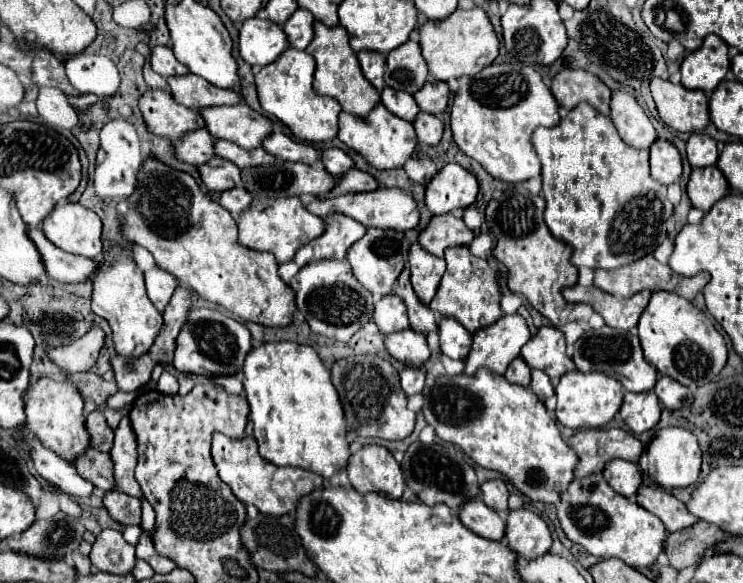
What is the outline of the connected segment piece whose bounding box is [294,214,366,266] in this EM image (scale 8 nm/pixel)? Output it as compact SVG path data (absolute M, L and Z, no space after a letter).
M332 214L324 222L326 222L326 232L310 240L296 252L294 260L298 262L298 266L306 266L308 262L324 258L342 260L346 258L348 248L354 242L358 242L366 232L366 228L358 220L344 214Z

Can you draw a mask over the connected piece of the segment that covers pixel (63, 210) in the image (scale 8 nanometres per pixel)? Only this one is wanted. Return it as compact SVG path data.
M58 204L44 220L42 230L46 238L64 252L84 258L96 258L102 252L102 222L96 212L80 204Z

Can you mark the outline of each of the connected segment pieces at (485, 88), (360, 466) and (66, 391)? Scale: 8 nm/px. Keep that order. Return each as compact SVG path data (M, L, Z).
M492 64L484 68L478 76L460 78L460 88L454 94L452 108L452 136L458 148L484 166L488 174L500 178L504 182L526 182L534 176L540 176L540 162L532 152L530 136L538 126L554 126L558 124L558 102L550 96L548 86L542 82L540 74L532 66L524 64Z
M364 446L348 460L348 480L360 492L386 492L390 498L402 498L406 482L400 464L384 446Z
M50 378L38 380L26 392L26 424L38 436L38 440L68 464L74 464L88 448L90 434L86 430L86 418L82 414L84 400L72 382L54 382Z

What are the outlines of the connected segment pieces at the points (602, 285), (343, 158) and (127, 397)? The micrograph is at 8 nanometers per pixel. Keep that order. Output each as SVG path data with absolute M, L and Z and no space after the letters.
M652 254L650 256L644 256L642 260L634 262L634 264L628 264L626 268L616 268L614 272L596 272L594 274L594 286L608 292L608 294L614 294L616 298L628 298L640 290L668 290L668 292L676 292L678 296L686 298L686 300L694 300L696 294L708 284L710 280L710 274L706 272L700 272L692 278L686 278L686 276L680 276L676 274L674 270L670 270L666 264L660 264Z
M338 148L322 150L322 164L324 164L326 172L330 172L332 176L340 176L342 172L346 172L346 170L350 170L354 166L354 162L350 160L350 156L344 154Z
M118 391L114 396L111 396L110 398L107 399L106 401L106 406L109 408L114 408L115 410L119 410L122 408L125 404L130 402L130 400L134 400L137 398L139 395L138 391L134 392L122 392Z

